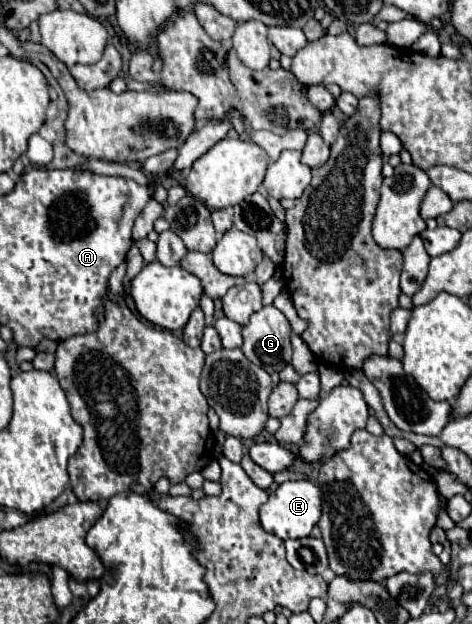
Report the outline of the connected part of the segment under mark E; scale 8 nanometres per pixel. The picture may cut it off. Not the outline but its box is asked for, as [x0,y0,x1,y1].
[261,479,321,539]

